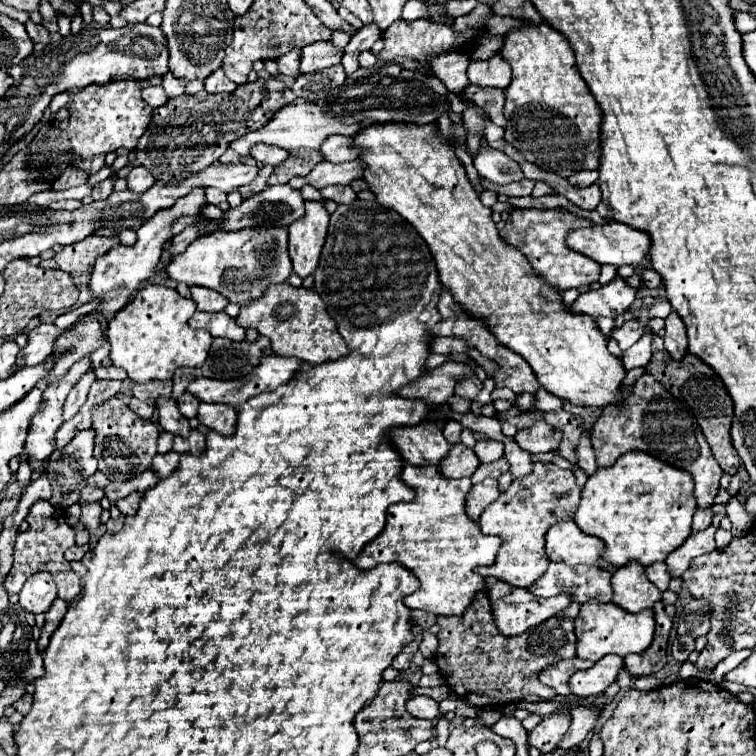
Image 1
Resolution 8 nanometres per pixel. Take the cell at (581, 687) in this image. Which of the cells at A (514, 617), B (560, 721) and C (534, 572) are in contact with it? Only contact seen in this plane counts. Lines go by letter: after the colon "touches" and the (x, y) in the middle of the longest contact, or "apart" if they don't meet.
A: apart
B: apart
C: apart

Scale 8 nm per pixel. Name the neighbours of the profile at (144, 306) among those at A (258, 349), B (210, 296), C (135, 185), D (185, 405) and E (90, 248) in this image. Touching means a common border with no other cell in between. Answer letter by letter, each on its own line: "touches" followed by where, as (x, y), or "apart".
A: touches (195, 367)
B: touches (195, 302)
C: apart
D: apart
E: apart

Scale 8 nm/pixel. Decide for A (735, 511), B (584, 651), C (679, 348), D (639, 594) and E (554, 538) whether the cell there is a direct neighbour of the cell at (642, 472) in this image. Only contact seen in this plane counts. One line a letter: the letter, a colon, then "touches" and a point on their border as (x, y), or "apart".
A: apart
B: apart
C: apart
D: touches (632, 561)
E: touches (590, 535)

